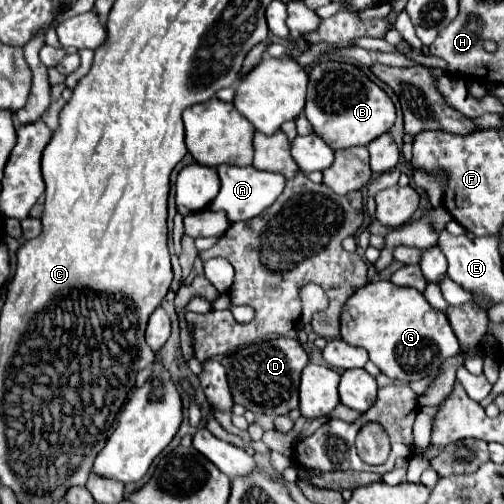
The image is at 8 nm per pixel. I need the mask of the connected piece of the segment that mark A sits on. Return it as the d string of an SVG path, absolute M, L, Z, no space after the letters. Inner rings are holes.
M219 165L219 179L221 179L221 191L219 195L211 201L209 209L211 211L225 211L229 215L229 221L249 221L257 217L261 211L271 207L277 197L281 195L285 187L285 177L279 173L271 171L259 171L253 165L249 167L235 167L235 165Z

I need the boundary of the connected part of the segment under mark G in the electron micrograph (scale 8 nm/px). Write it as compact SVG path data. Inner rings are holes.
M375 281L359 287L353 291L353 295L345 301L345 307L341 307L341 339L349 345L363 347L369 353L369 359L391 379L399 379L405 383L419 381L427 375L433 375L439 371L439 351L445 351L447 345L447 359L457 355L459 341L447 321L447 315L441 311L435 311L425 297L417 289L399 287L391 281Z

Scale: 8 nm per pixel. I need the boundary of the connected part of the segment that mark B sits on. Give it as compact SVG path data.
M325 61L315 65L309 73L305 117L313 125L313 131L331 149L347 149L367 145L379 135L387 133L395 123L395 105L391 97L359 67L351 63Z

